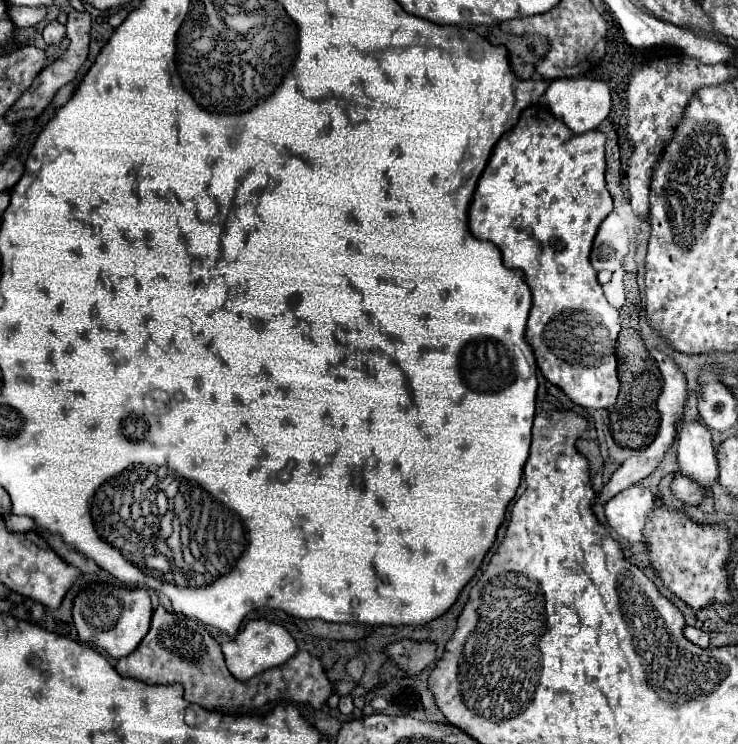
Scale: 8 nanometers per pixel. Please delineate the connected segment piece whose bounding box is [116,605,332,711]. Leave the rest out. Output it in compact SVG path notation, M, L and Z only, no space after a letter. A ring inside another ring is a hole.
M162 605L154 611L152 627L140 641L138 649L116 661L116 671L122 677L132 677L150 685L180 683L184 687L184 699L202 705L204 709L258 709L272 701L310 703L314 709L320 709L322 703L326 703L326 699L332 695L332 687L320 659L306 651L298 651L286 663L266 669L246 683L234 679L224 665L220 645L206 631L206 627L198 619L170 613Z

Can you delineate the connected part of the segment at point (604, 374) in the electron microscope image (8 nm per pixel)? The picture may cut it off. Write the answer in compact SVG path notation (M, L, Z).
M532 105L528 107L518 125L508 131L500 141L498 145L494 147L494 153L488 161L488 167L484 169L480 181L478 181L478 187L476 187L476 193L474 193L474 199L470 203L470 231L474 237L482 239L482 241L490 241L494 243L500 251L502 251L502 259L504 259L504 265L510 267L510 269L520 269L524 271L524 279L532 291L532 309L530 309L530 315L528 315L528 323L526 323L526 341L528 345L532 345L532 351L534 351L534 357L536 357L536 365L538 369L542 371L542 375L556 387L560 387L570 401L574 401L576 405L580 407L586 407L586 409L608 409L616 403L616 397L618 397L618 373L616 373L616 339L618 339L618 333L620 333L620 317L618 317L618 309L614 309L612 305L608 305L604 293L602 293L602 285L596 281L596 271L594 267L590 265L590 249L592 249L592 241L596 237L596 231L600 227L600 223L612 213L612 197L606 189L606 181L604 181L604 171L606 171L606 161L604 161L604 143L606 143L606 135L602 131L588 131L588 133L582 133L582 135L574 135L562 121L558 121L548 109L544 107L538 107L538 105Z

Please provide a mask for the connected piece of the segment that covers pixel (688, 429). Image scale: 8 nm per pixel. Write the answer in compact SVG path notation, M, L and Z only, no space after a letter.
M694 417L684 419L678 433L678 461L680 471L702 487L712 487L714 479L718 477L718 463L712 447L712 437L708 427Z

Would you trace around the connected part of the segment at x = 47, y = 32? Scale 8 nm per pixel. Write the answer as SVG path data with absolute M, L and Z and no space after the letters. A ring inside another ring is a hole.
M50 21L50 23L44 27L42 37L44 37L44 41L46 41L48 45L60 43L60 41L64 39L64 25L58 23L58 21Z

